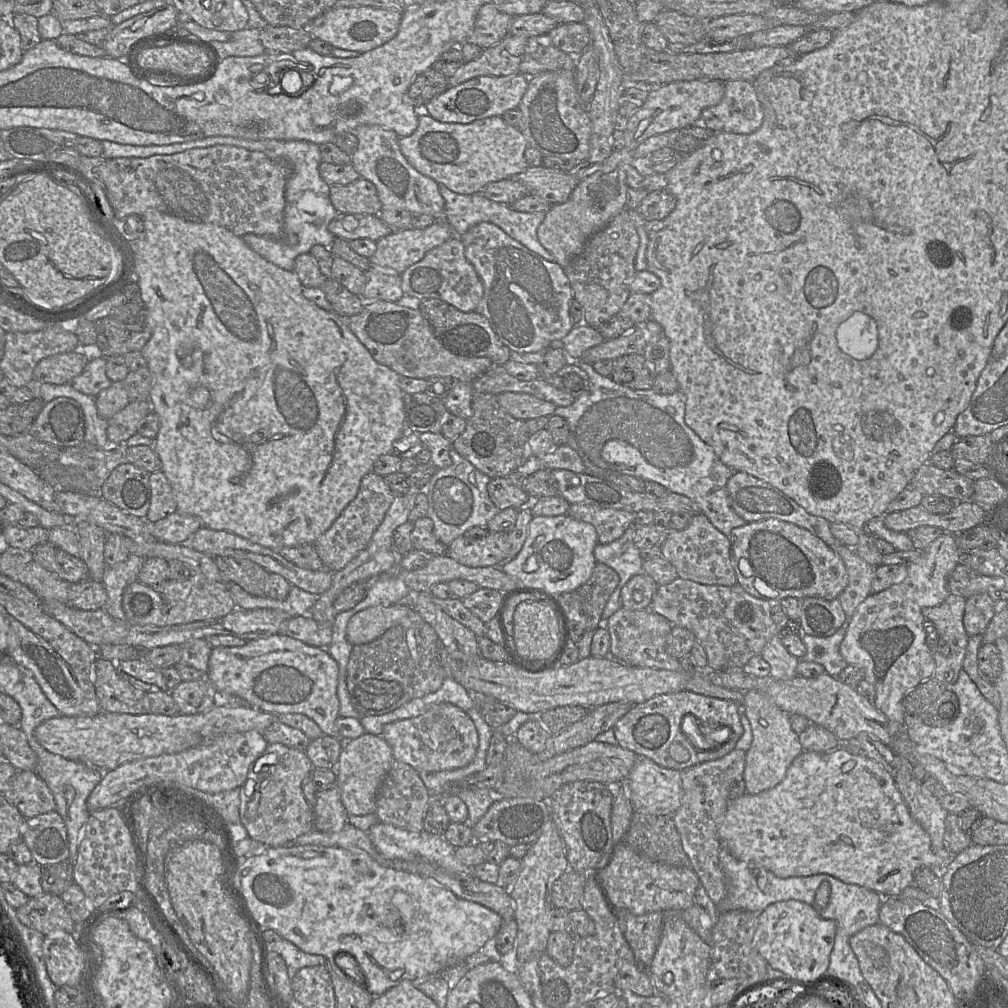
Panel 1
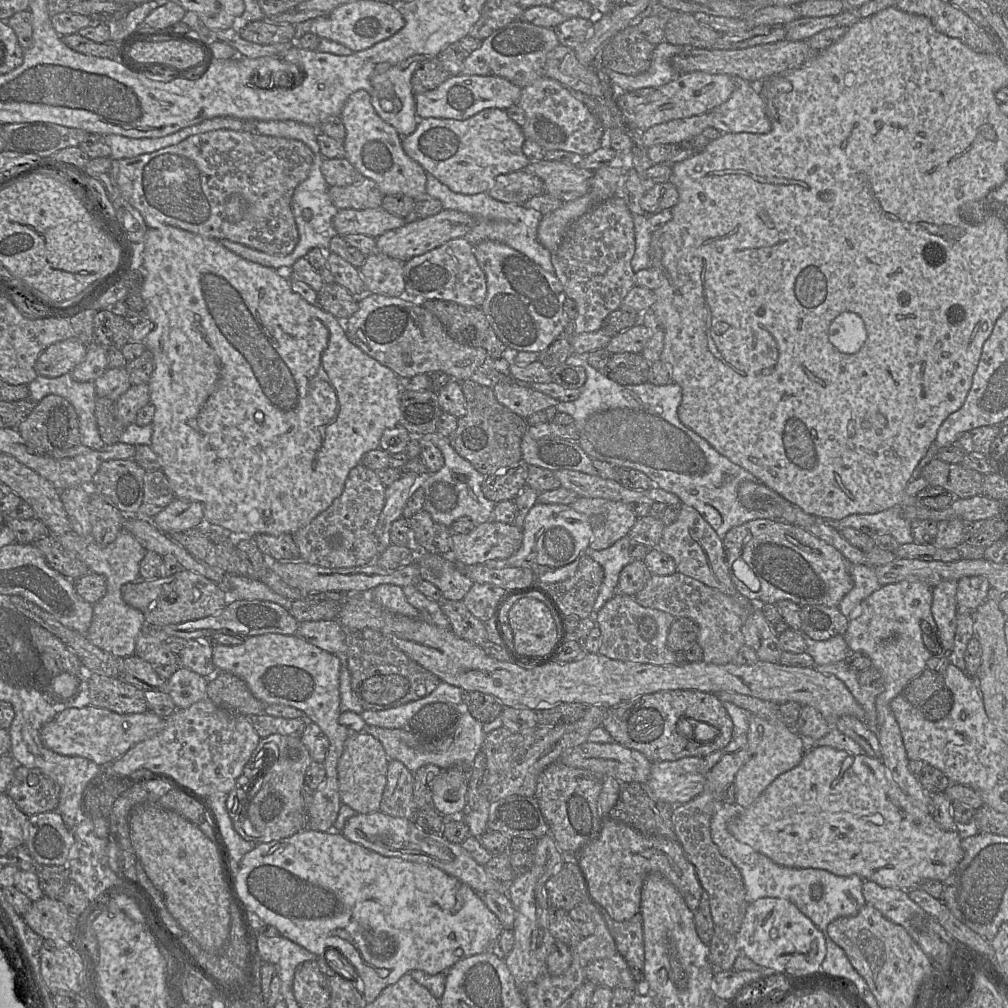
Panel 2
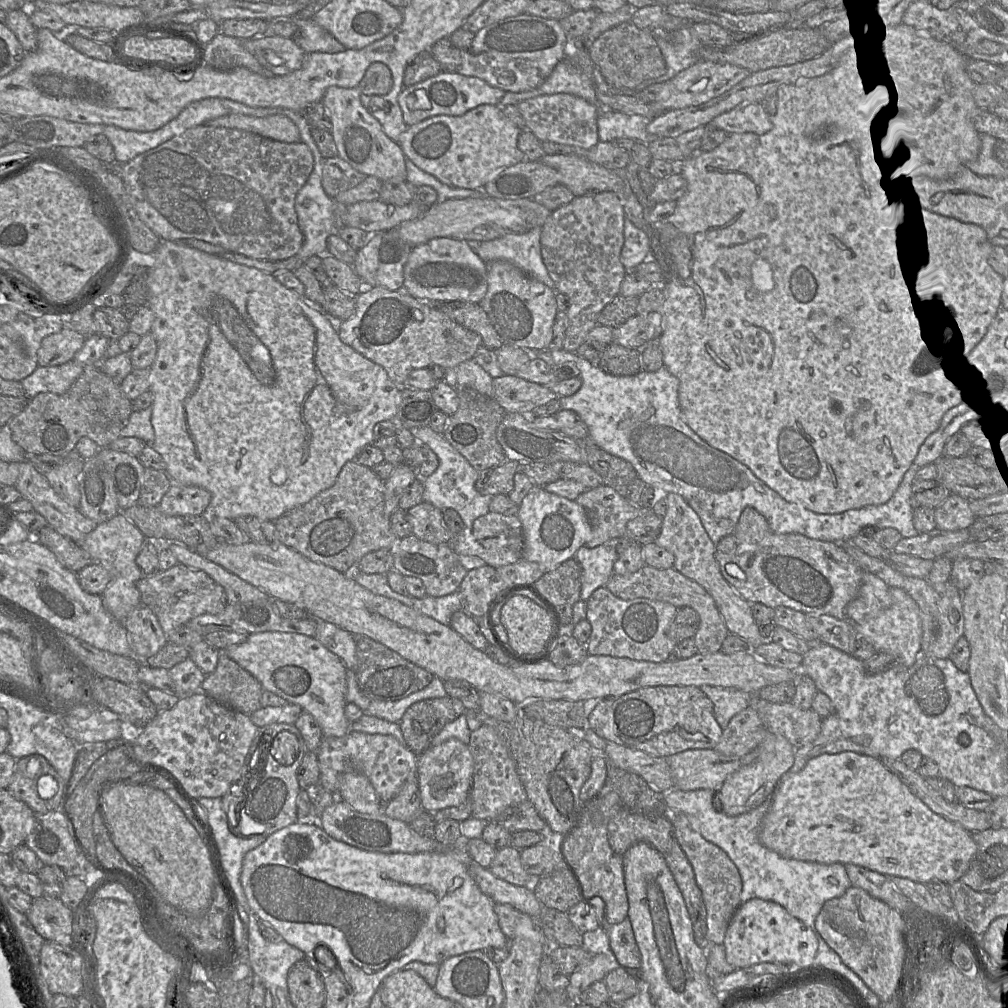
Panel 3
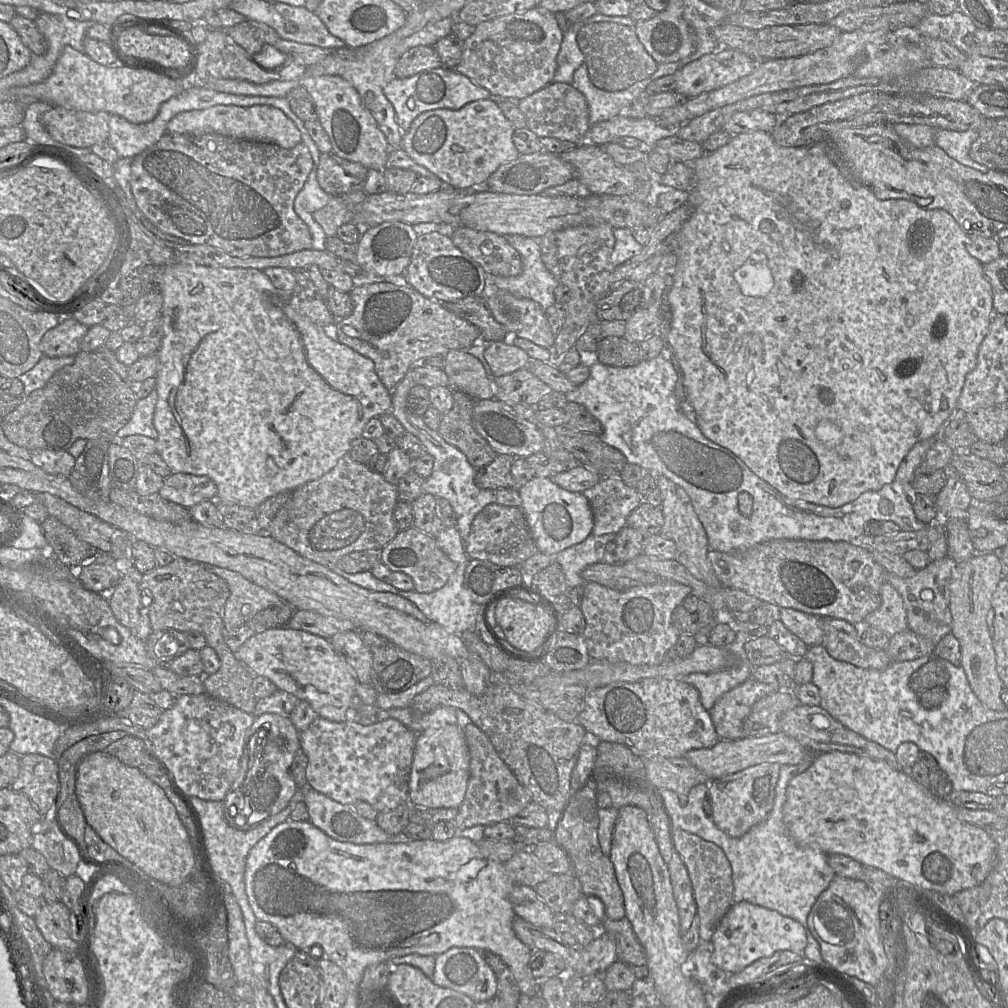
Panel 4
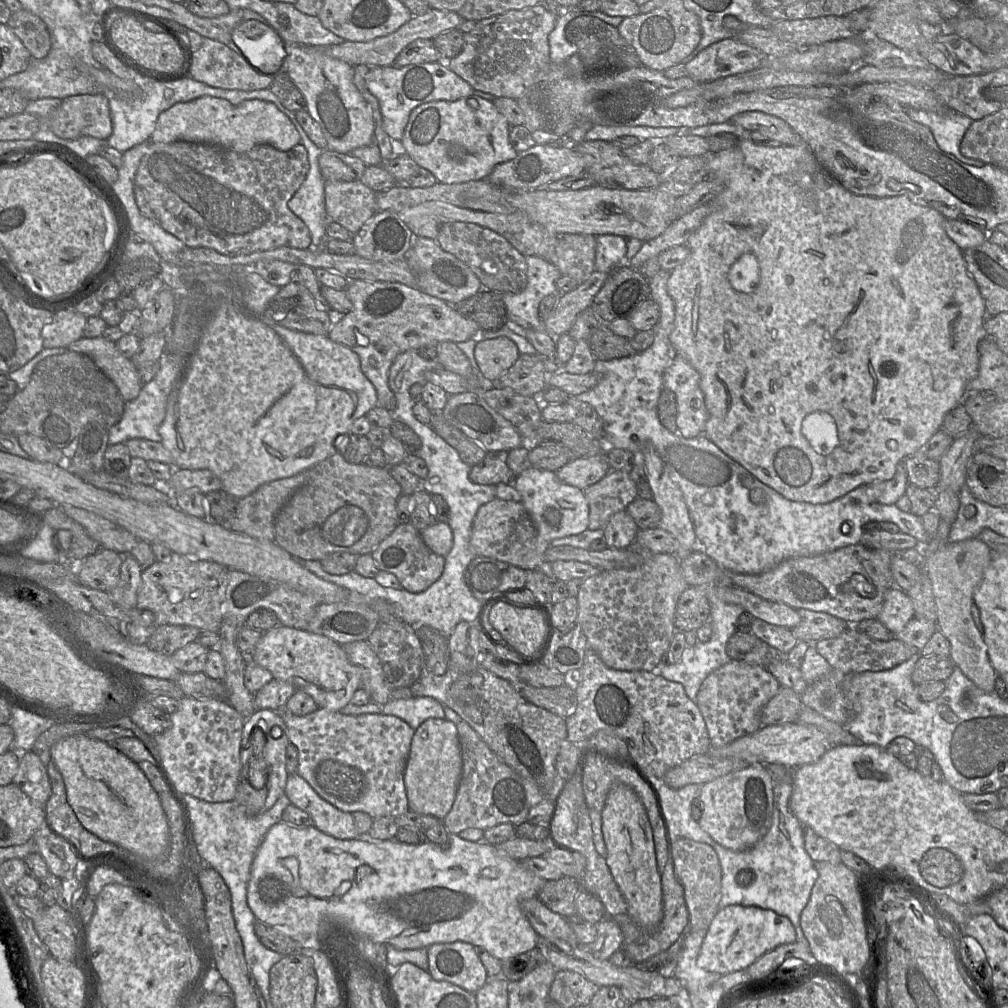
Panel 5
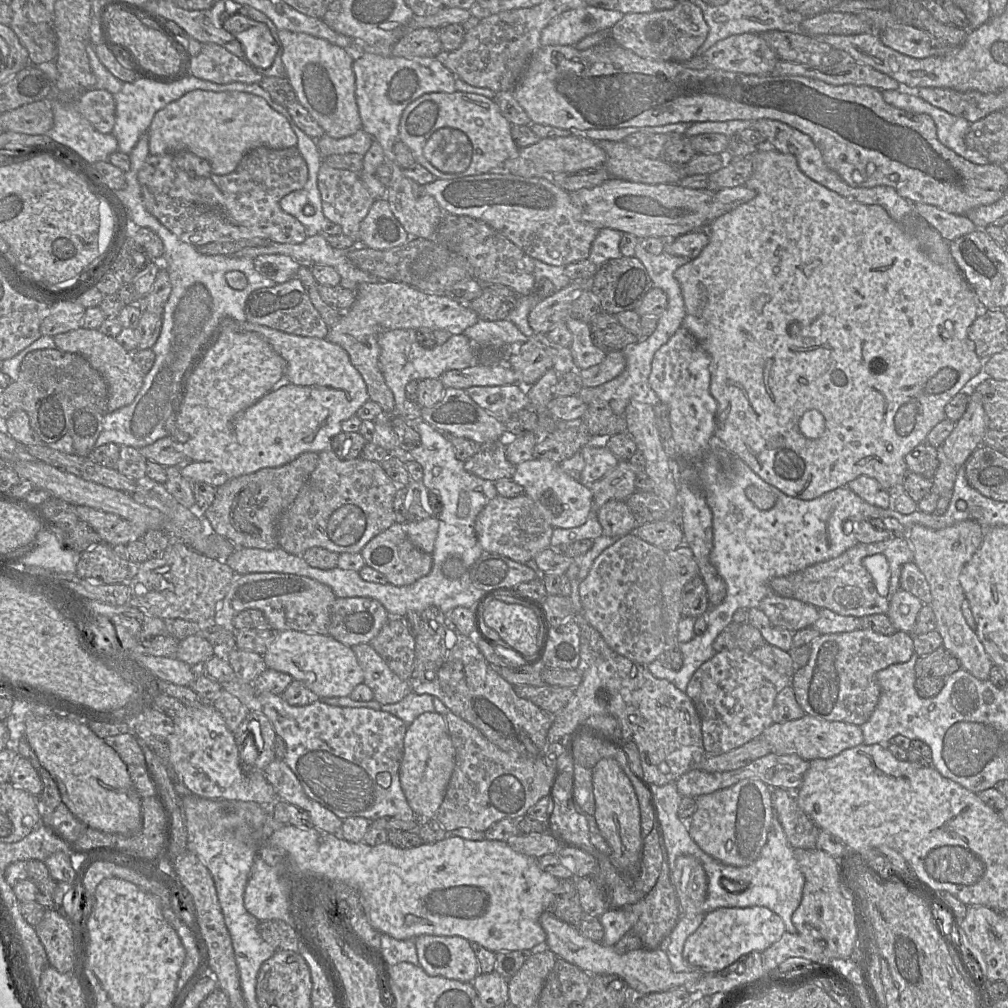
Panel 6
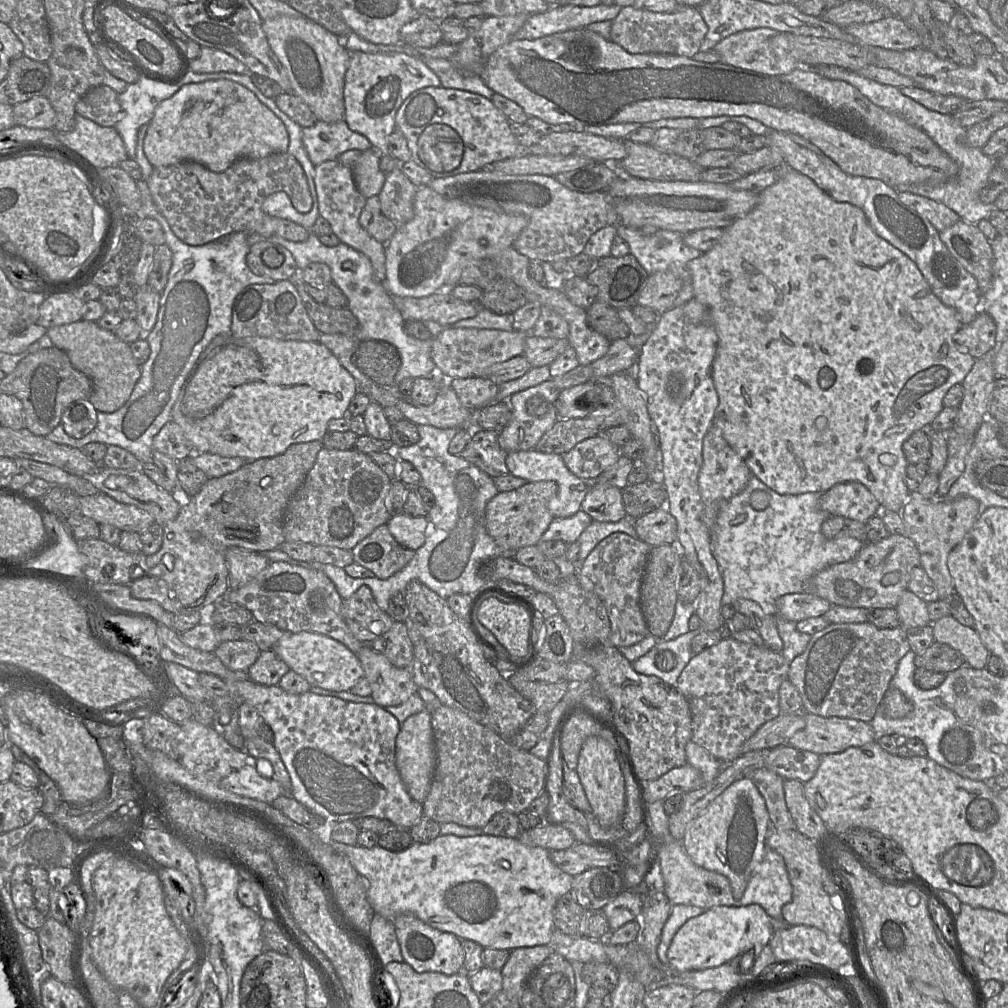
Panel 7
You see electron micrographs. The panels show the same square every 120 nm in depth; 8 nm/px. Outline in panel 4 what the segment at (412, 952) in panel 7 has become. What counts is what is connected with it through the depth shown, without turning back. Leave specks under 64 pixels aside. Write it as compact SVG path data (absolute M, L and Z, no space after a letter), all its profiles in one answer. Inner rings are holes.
M453 947L437 955L432 981L465 994L476 1003L498 994L495 973L479 951L471 947Z

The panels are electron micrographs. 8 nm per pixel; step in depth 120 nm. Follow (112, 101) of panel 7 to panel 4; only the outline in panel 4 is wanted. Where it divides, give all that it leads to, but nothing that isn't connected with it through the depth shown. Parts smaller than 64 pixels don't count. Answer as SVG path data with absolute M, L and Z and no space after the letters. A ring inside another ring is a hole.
M52 106L42 116L42 125L58 142L76 147L91 148L107 141L109 113L87 112Z

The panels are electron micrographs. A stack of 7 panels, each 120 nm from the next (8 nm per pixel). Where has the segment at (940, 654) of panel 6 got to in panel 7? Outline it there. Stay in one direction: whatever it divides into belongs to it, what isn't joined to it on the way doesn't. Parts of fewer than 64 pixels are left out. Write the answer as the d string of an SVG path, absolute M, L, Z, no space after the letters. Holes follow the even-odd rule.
M937 641L915 657L916 667L937 673L948 674L965 664L965 659L959 651L948 644Z

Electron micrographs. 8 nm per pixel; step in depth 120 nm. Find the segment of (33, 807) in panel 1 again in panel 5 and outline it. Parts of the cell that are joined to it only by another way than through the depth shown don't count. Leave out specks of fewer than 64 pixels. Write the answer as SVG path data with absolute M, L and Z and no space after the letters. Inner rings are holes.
M33 751L20 753L19 767L12 783L42 806L45 806L51 795L47 768Z

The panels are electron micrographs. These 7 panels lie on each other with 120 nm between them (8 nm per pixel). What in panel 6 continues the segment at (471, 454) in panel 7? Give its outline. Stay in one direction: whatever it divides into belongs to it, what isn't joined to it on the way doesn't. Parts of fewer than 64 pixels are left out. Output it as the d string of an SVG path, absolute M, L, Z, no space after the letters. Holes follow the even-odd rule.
M501 438L480 444L478 452L464 462L466 471L492 482L512 479L516 466L507 460L506 439Z

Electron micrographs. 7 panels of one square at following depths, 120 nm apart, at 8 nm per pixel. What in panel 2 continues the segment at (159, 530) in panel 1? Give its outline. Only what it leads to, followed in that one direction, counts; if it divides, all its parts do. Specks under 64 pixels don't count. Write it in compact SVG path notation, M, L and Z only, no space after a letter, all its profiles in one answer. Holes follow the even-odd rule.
M175 498L152 522L161 532L174 534L195 528L203 523L203 505Z

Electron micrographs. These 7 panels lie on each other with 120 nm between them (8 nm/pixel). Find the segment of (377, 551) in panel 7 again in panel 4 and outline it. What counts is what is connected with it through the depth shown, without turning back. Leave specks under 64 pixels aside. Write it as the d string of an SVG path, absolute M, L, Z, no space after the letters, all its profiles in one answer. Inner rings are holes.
M415 527L399 531L379 552L379 558L391 572L401 572L411 577L414 591L419 593L431 593L442 588L457 568L457 564L447 557L434 537Z

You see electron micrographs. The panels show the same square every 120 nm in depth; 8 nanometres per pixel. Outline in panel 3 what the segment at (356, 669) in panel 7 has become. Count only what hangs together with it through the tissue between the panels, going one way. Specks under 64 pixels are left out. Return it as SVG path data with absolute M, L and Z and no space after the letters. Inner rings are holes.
M260 632L255 634L250 634L247 639L239 644L238 646L230 646L225 650L219 650L224 652L229 658L234 660L238 665L240 665L243 669L248 671L256 680L261 684L263 689L266 689L277 696L280 696L288 703L299 705L304 712L308 712L311 714L317 723L320 725L322 729L322 733L324 737L342 737L346 735L349 731L351 731L351 723L347 719L344 713L345 706L347 704L346 701L346 693L347 693L347 680L346 680L346 671L347 668L344 666L342 660L329 651L325 646L323 646L318 640L314 637L309 637L303 634L298 633L286 633L286 632Z

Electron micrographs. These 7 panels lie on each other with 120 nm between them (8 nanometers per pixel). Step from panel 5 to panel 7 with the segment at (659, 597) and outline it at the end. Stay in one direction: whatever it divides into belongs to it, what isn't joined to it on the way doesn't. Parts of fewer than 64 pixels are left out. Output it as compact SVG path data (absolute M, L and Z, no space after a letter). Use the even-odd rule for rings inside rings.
M615 532L601 540L578 570L581 586L595 593L605 604L610 619L609 643L617 648L634 645L648 635L640 606L640 587L652 546L639 538Z

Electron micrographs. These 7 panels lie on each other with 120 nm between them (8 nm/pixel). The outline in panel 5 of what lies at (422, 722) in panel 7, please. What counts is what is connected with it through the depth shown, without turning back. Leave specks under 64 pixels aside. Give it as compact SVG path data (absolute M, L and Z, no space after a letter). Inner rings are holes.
M429 718L414 732L404 771L409 809L442 821L451 810L462 777L461 745L456 724Z

